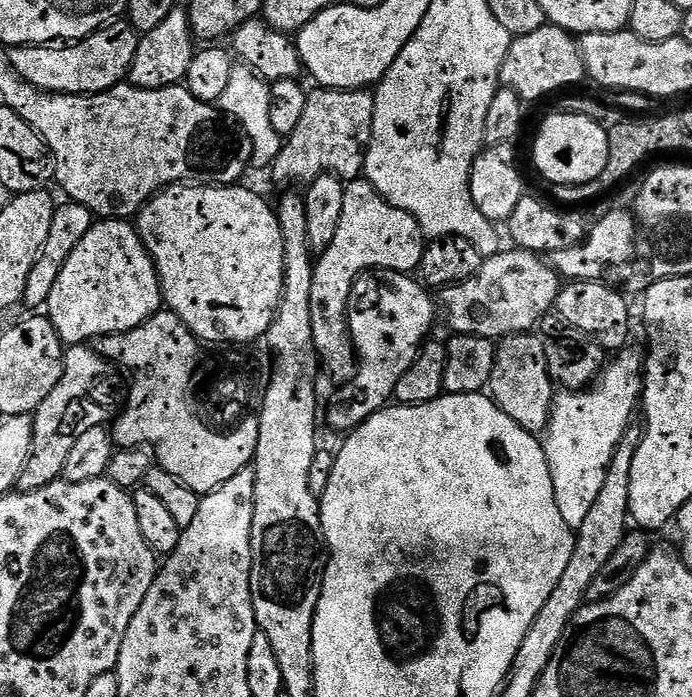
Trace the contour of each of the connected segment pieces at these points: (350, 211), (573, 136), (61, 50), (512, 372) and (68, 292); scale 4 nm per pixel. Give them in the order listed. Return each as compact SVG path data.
M357 178L345 183L346 199L342 205L342 219L338 221L338 231L334 234L334 242L322 253L319 253L314 270L314 286L310 286L310 326L314 330L316 354L320 357L323 375L333 380L333 385L349 384L356 373L358 357L352 347L352 333L348 331L348 296L352 292L354 282L362 273L378 268L389 268L391 272L415 273L419 269L426 237L418 222L406 210L398 210L379 190L366 178Z
M565 110L561 116L546 117L536 136L536 145L532 148L532 160L536 163L537 170L552 186L594 182L598 174L606 170L609 154L608 129L590 117L581 116L571 110Z
M113 22L107 28L91 32L85 40L65 43L63 46L46 44L25 44L16 46L8 52L8 61L19 76L26 78L34 86L47 92L61 92L71 96L91 96L93 92L105 92L128 80L128 71L132 69L134 54L138 54L138 42L141 33L127 22Z
M539 335L507 336L499 341L494 358L494 374L488 383L492 401L518 426L533 434L543 433L552 416L554 381L546 366L544 341Z
M101 219L93 223L92 229L74 246L74 254L66 258L54 290L46 305L46 315L54 330L58 330L60 339L65 345L88 344L101 336L115 336L117 332L129 332L142 326L156 312L161 311L160 279L154 262L140 240L140 234L128 220Z

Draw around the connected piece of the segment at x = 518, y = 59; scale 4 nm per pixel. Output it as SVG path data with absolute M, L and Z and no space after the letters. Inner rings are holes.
M550 23L534 30L534 34L515 37L500 71L501 85L514 89L525 102L540 100L551 92L560 92L571 84L585 83L585 80L584 58L577 37L562 30L557 24Z

